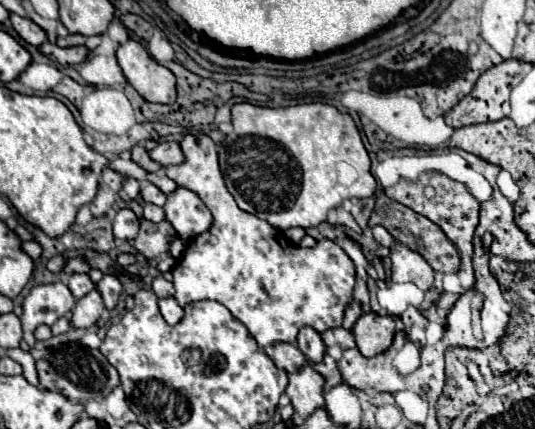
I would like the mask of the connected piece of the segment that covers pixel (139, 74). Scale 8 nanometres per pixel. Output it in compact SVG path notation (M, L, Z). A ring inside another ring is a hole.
M128 40L120 44L116 58L128 82L144 100L160 104L176 102L176 76L172 70L158 64L140 42Z

